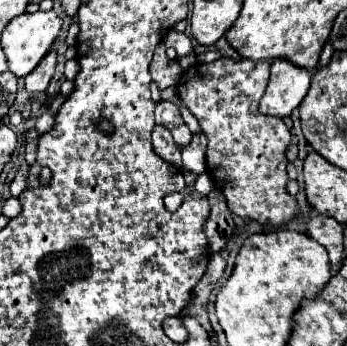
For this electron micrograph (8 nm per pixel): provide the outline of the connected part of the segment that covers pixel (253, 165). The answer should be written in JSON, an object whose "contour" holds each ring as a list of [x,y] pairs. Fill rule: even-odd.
{"contour":[[[231,58],[195,64],[183,72],[177,94],[207,136],[207,174],[221,188],[229,210],[245,220],[281,226],[297,214],[297,200],[285,190],[289,180],[285,150],[291,142],[291,132],[281,118],[259,114],[259,100],[269,80],[269,66],[271,62]]]}

